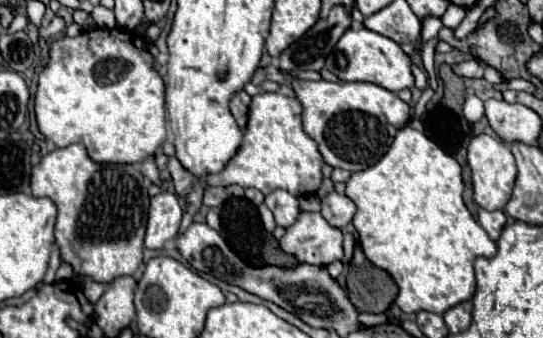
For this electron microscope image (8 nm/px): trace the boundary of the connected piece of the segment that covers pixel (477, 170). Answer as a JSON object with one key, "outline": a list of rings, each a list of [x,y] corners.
{"outline":[[[475,135],[469,143],[467,163],[473,173],[473,199],[475,199],[475,203],[487,211],[503,209],[507,199],[511,197],[515,175],[517,175],[515,157],[511,155],[511,147],[491,135]]]}

